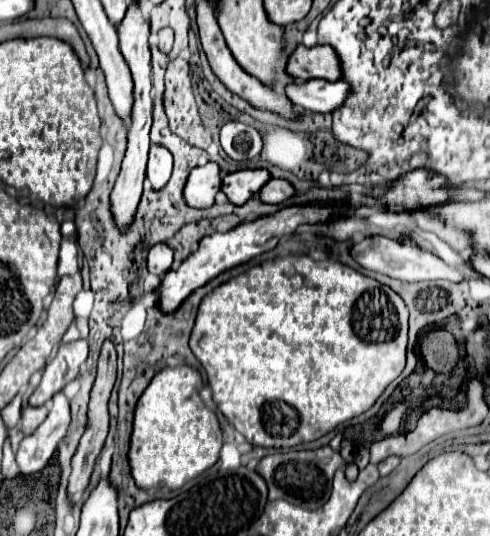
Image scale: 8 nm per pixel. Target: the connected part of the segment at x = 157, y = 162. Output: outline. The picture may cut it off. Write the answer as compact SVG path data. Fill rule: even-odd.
M151 145L149 151L149 163L147 163L147 179L153 189L163 189L171 177L173 157L171 153L161 145Z

